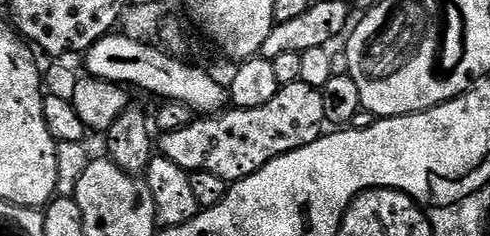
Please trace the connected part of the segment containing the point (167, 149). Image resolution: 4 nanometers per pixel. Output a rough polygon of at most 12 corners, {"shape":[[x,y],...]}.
{"shape":[[320,90],[194,118],[156,140],[230,185],[326,130]]}

